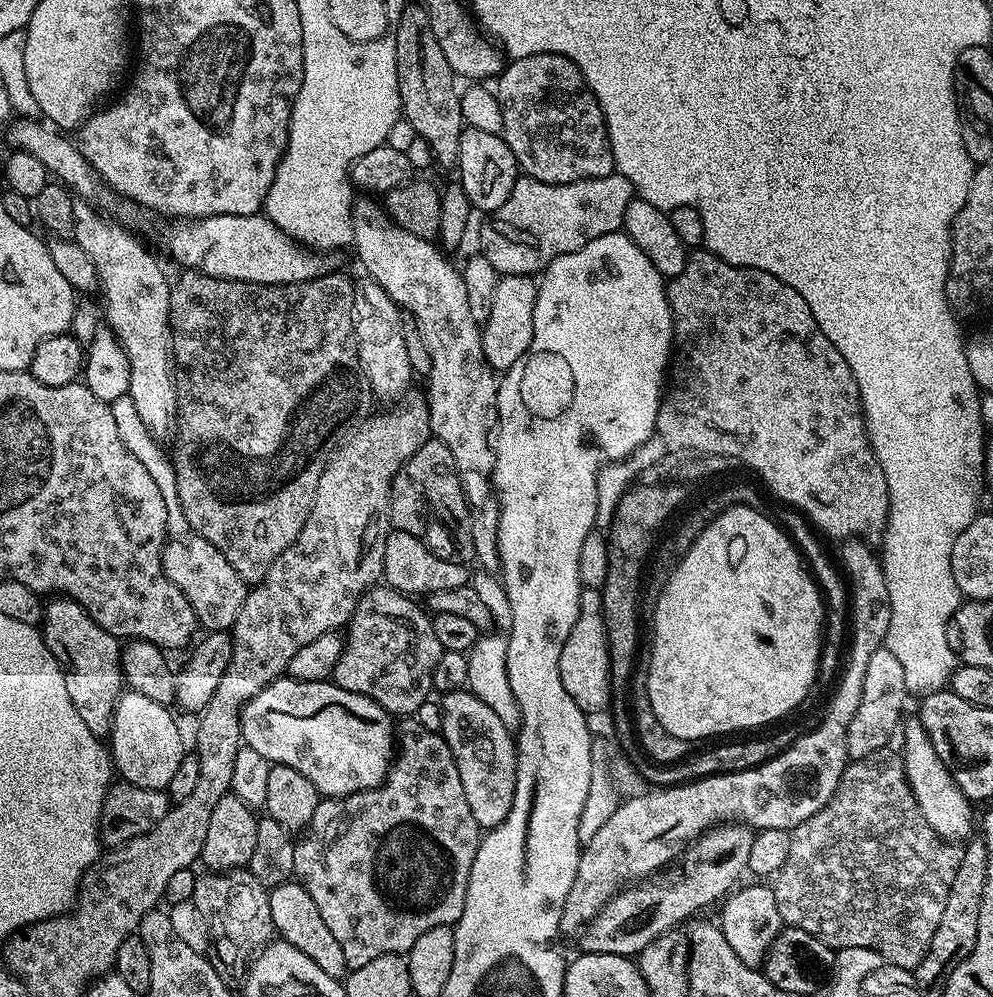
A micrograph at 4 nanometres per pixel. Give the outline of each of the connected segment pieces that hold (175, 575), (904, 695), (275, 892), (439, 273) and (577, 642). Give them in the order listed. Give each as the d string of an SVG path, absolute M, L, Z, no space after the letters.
M185 534L172 538L164 545L162 566L166 578L186 594L186 602L194 606L199 627L208 632L227 632L238 618L238 610L242 610L242 602L246 602L250 588L246 581L226 562L222 550L201 536Z
M882 646L874 650L866 666L866 682L862 682L862 702L858 706L858 714L854 714L846 730L846 746L852 760L866 758L866 754L874 754L874 750L882 750L893 743L892 735L895 732L897 735L905 715L904 703L910 700L905 675L898 658L894 658L888 648Z
M298 882L279 884L268 893L270 898L270 918L272 927L278 933L279 939L285 940L290 946L302 950L310 962L314 962L330 978L343 981L350 969L346 962L346 954L342 954L342 946L338 946L334 934L326 927L322 914L318 914L318 906L314 906L314 898L306 894L306 890Z
M360 199L352 206L352 244L368 271L365 273L376 280L388 297L411 317L424 339L430 354L426 399L432 436L444 443L450 454L454 454L462 494L472 515L472 541L479 567L485 572L499 573L500 502L494 495L490 479L496 461L494 433L498 428L498 376L488 365L480 338L481 325L474 314L470 314L466 282L461 269L457 265L455 268L433 241L418 238L418 234L410 234L410 230L402 230L402 226L395 224L377 201L377 205L372 201L375 199Z
M584 588L580 593L578 622L574 622L574 630L570 630L570 638L566 638L566 646L562 646L560 673L562 686L566 686L566 694L574 698L576 705L585 714L609 711L613 697L612 675L604 625L604 597L599 588Z

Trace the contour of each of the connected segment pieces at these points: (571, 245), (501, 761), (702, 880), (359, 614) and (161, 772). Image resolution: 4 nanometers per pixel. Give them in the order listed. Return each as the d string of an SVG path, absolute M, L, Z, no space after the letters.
M612 171L602 178L575 180L569 184L547 184L535 180L533 176L521 175L514 182L514 190L510 190L510 198L498 206L498 210L487 217L488 220L480 228L480 244L482 254L494 266L494 270L505 276L532 276L543 273L549 262L562 254L570 254L574 250L582 250L586 242L594 242L594 238L602 238L611 232L621 231L626 218L626 206L634 199L634 189L626 177Z
M471 690L443 693L439 701L442 714L440 732L454 754L462 778L462 791L470 802L470 814L481 830L496 828L510 814L516 786L516 741L502 718Z
M731 822L715 824L684 849L678 860L680 876L672 876L669 880L653 879L651 882L637 883L635 886L625 887L617 892L611 900L608 900L603 910L581 930L578 937L579 951L581 953L618 954L629 958L639 957L640 952L646 950L646 946L650 946L650 942L654 942L654 938L673 931L677 926L680 926L683 920L689 919L688 921L691 921L693 919L691 916L695 912L700 912L703 908L708 908L716 902L718 904L745 879L743 876L746 876L748 872L750 842L753 835L753 829L746 824Z
M373 586L365 592L354 610L352 619L346 625L344 649L334 666L330 680L342 690L362 694L381 704L393 717L408 718L418 710L418 706L429 703L433 695L432 671L438 666L438 658L444 647L434 634L432 616L423 607L419 608L413 597L387 586Z
M131 690L120 693L110 733L110 755L119 779L125 784L143 788L167 789L179 763L186 755L184 736L172 717L173 709L167 704L154 702Z

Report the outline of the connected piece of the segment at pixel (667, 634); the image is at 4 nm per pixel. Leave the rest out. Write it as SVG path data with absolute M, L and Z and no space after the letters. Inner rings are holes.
M735 504L733 508L725 508L718 513L683 553L680 565L669 574L668 581L656 600L656 609L652 612L652 653L648 656L646 669L648 697L658 722L662 722L662 726L666 726L666 730L670 730L674 738L695 742L704 740L707 736L720 738L741 730L763 729L768 726L764 724L770 723L771 720L780 720L787 712L794 711L807 698L812 683L817 683L822 633L826 628L826 609L820 589L817 588L816 581L812 579L812 573L808 571L800 553L796 551L796 545L792 543L789 533L783 527L780 529L770 517L763 516L758 509L759 507L747 504Z

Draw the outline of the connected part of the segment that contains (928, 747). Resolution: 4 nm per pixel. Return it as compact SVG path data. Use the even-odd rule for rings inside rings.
M905 719L902 724L902 736L903 732L904 748L902 747L902 755L904 757L904 769L906 770L908 785L914 794L914 802L918 802L918 810L922 814L922 818L926 818L926 822L930 822L930 830L934 830L934 834L938 834L943 840L949 842L967 841L974 832L974 816L972 820L973 801L968 800L966 794L962 794L958 782L954 782L952 771L944 765L942 758L938 758L938 750L934 750L934 746L930 742L920 719Z

